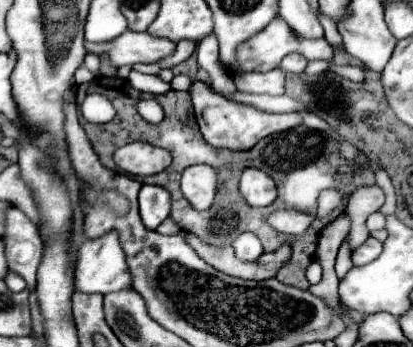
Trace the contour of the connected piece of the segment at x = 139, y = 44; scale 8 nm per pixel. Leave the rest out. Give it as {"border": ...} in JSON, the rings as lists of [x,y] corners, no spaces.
{"border":[[[127,31],[113,43],[85,43],[87,51],[97,55],[107,53],[115,67],[135,65],[135,63],[157,63],[175,53],[175,43],[163,37],[153,37],[145,33]]]}

